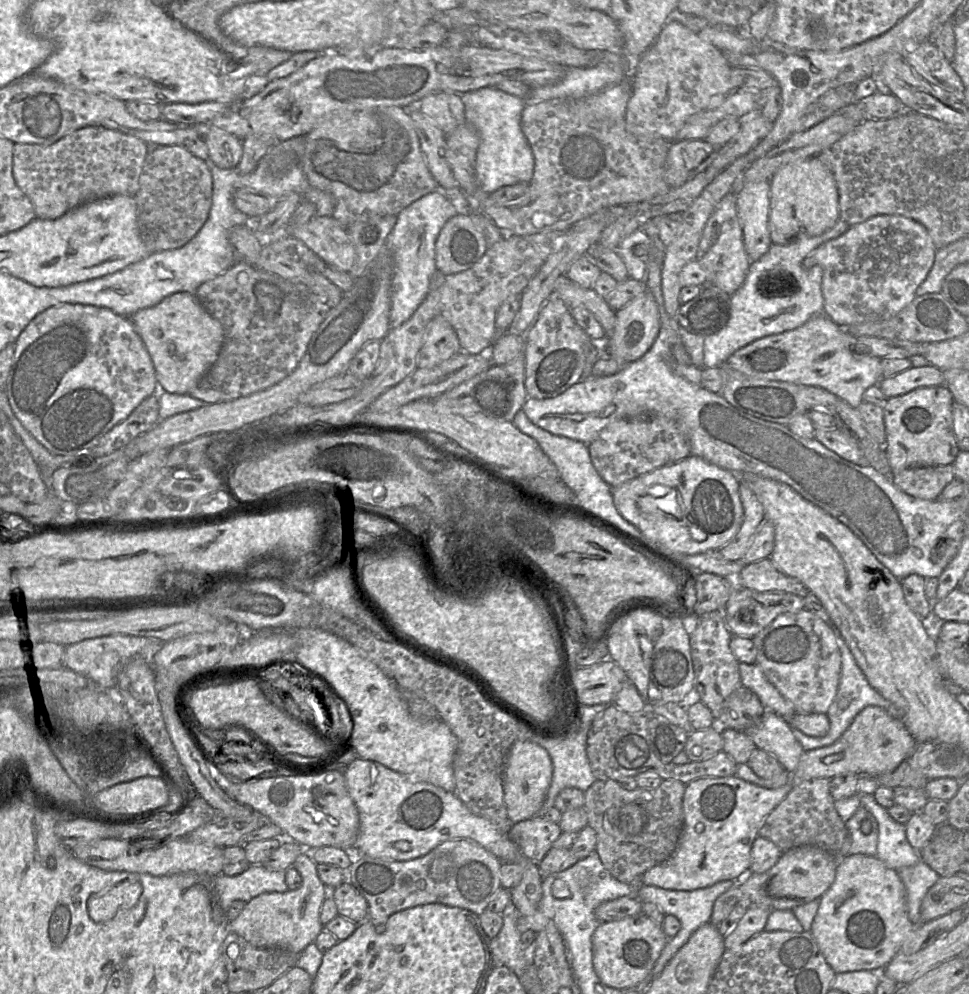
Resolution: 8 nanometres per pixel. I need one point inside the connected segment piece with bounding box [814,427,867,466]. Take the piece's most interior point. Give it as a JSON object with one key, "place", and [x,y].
{"place":[839,442]}

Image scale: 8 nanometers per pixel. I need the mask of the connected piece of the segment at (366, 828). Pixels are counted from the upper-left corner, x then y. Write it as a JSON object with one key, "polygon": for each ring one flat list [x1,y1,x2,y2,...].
{"polygon":[[357,758,343,772,347,791,359,814,359,832,354,851,360,855,386,860,408,861,426,855,439,844,452,839,471,839,497,857,501,863,517,862,524,857,509,837,489,820,472,813,453,793,442,788,413,780,382,764]]}

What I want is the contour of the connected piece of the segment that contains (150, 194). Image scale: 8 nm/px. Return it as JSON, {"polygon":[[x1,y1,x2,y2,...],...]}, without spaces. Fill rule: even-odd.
{"polygon":[[158,145,147,152,135,194,140,237,150,253,173,250,187,244,206,222,212,204,213,182,205,160,195,157,183,145]]}

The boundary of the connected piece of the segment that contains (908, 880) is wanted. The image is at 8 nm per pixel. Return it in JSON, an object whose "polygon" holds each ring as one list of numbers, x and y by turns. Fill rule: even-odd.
{"polygon":[[921,860,913,866,901,868,898,875,906,889,909,919,914,925,919,925,922,923,920,917,922,900,940,876]]}

